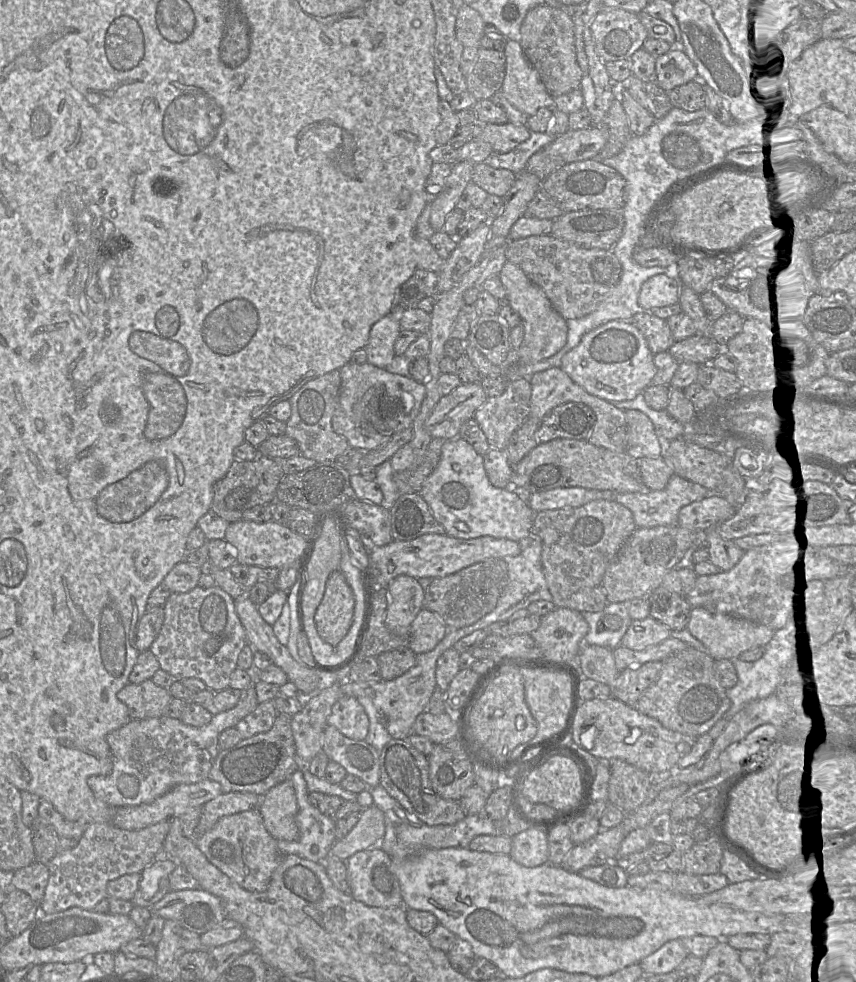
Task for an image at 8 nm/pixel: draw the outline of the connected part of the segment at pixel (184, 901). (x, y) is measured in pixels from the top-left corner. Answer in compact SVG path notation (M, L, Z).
M202 889L170 891L150 908L151 915L174 920L183 929L203 934L226 922L222 901Z

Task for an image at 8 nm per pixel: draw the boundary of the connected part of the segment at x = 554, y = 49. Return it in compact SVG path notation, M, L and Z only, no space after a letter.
M545 3L531 9L522 22L519 43L553 98L581 89L582 70L576 56L575 25L562 9Z

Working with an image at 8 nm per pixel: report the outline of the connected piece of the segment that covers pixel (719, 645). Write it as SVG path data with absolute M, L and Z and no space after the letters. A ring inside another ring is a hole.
M701 607L691 608L687 629L706 647L706 653L714 660L738 658L742 652L765 647L773 636L773 630L767 626L725 614L711 613Z

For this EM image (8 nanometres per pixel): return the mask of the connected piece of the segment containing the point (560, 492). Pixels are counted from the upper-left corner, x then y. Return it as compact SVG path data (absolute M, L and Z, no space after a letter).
M581 487L556 488L526 495L528 505L534 512L564 507L579 507L593 500L615 500L619 492Z

